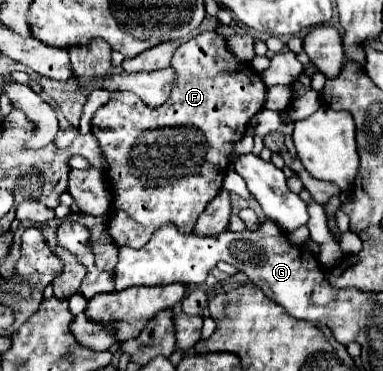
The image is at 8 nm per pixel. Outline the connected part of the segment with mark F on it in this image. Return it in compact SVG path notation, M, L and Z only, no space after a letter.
M200 33L188 43L182 43L172 57L171 67L176 72L176 85L162 107L148 109L136 95L114 91L108 103L92 117L92 133L106 155L106 181L114 191L114 213L108 223L108 235L118 247L144 247L152 233L164 223L176 223L180 233L192 233L198 215L222 189L228 171L228 155L234 143L242 139L250 119L262 111L266 101L266 85L260 75L250 63L242 65L242 61L226 49L226 39L222 35Z

